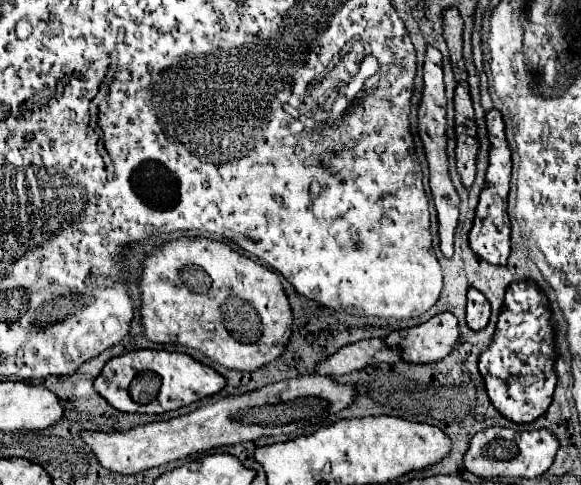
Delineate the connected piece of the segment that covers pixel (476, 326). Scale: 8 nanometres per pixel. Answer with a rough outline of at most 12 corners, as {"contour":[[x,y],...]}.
{"contour":[[475,288],[467,294],[467,324],[483,330],[491,316],[489,300]]}

